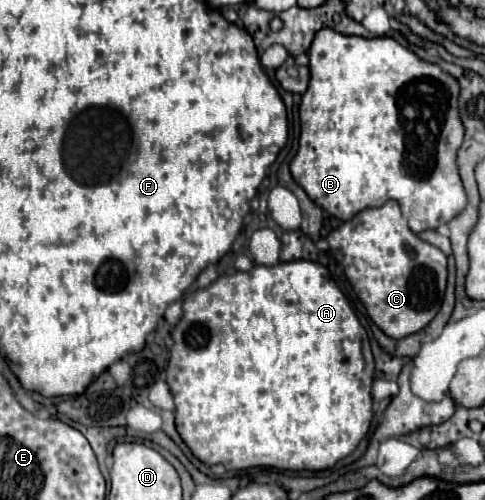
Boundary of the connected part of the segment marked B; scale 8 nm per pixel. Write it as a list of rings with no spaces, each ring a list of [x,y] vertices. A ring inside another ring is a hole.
[[[323,29],[323,31],[319,31],[319,35],[315,35],[313,45],[311,45],[307,55],[309,55],[311,83],[309,83],[309,89],[303,93],[303,101],[301,101],[301,107],[299,107],[299,117],[301,117],[299,151],[295,155],[295,159],[291,161],[291,175],[307,191],[307,195],[311,195],[311,199],[315,199],[315,203],[319,203],[319,207],[323,207],[329,215],[343,219],[343,221],[355,217],[359,211],[363,211],[367,207],[381,207],[383,203],[387,203],[387,199],[393,199],[393,201],[399,203],[401,211],[405,213],[407,223],[409,223],[413,233],[437,229],[439,225],[449,223],[455,215],[459,215],[467,207],[467,193],[463,189],[463,181],[461,181],[459,167],[457,167],[457,151],[459,151],[459,147],[463,145],[463,139],[465,139],[465,125],[459,117],[459,101],[457,101],[459,93],[461,93],[459,81],[453,75],[445,73],[439,65],[423,61],[413,51],[399,45],[393,37],[365,39],[365,37],[357,37],[357,35],[343,35],[343,33],[337,33],[333,29]],[[421,81],[435,81],[431,85],[435,89],[435,91],[431,91],[433,95],[429,95],[429,93],[419,95],[415,91],[415,87]]]

